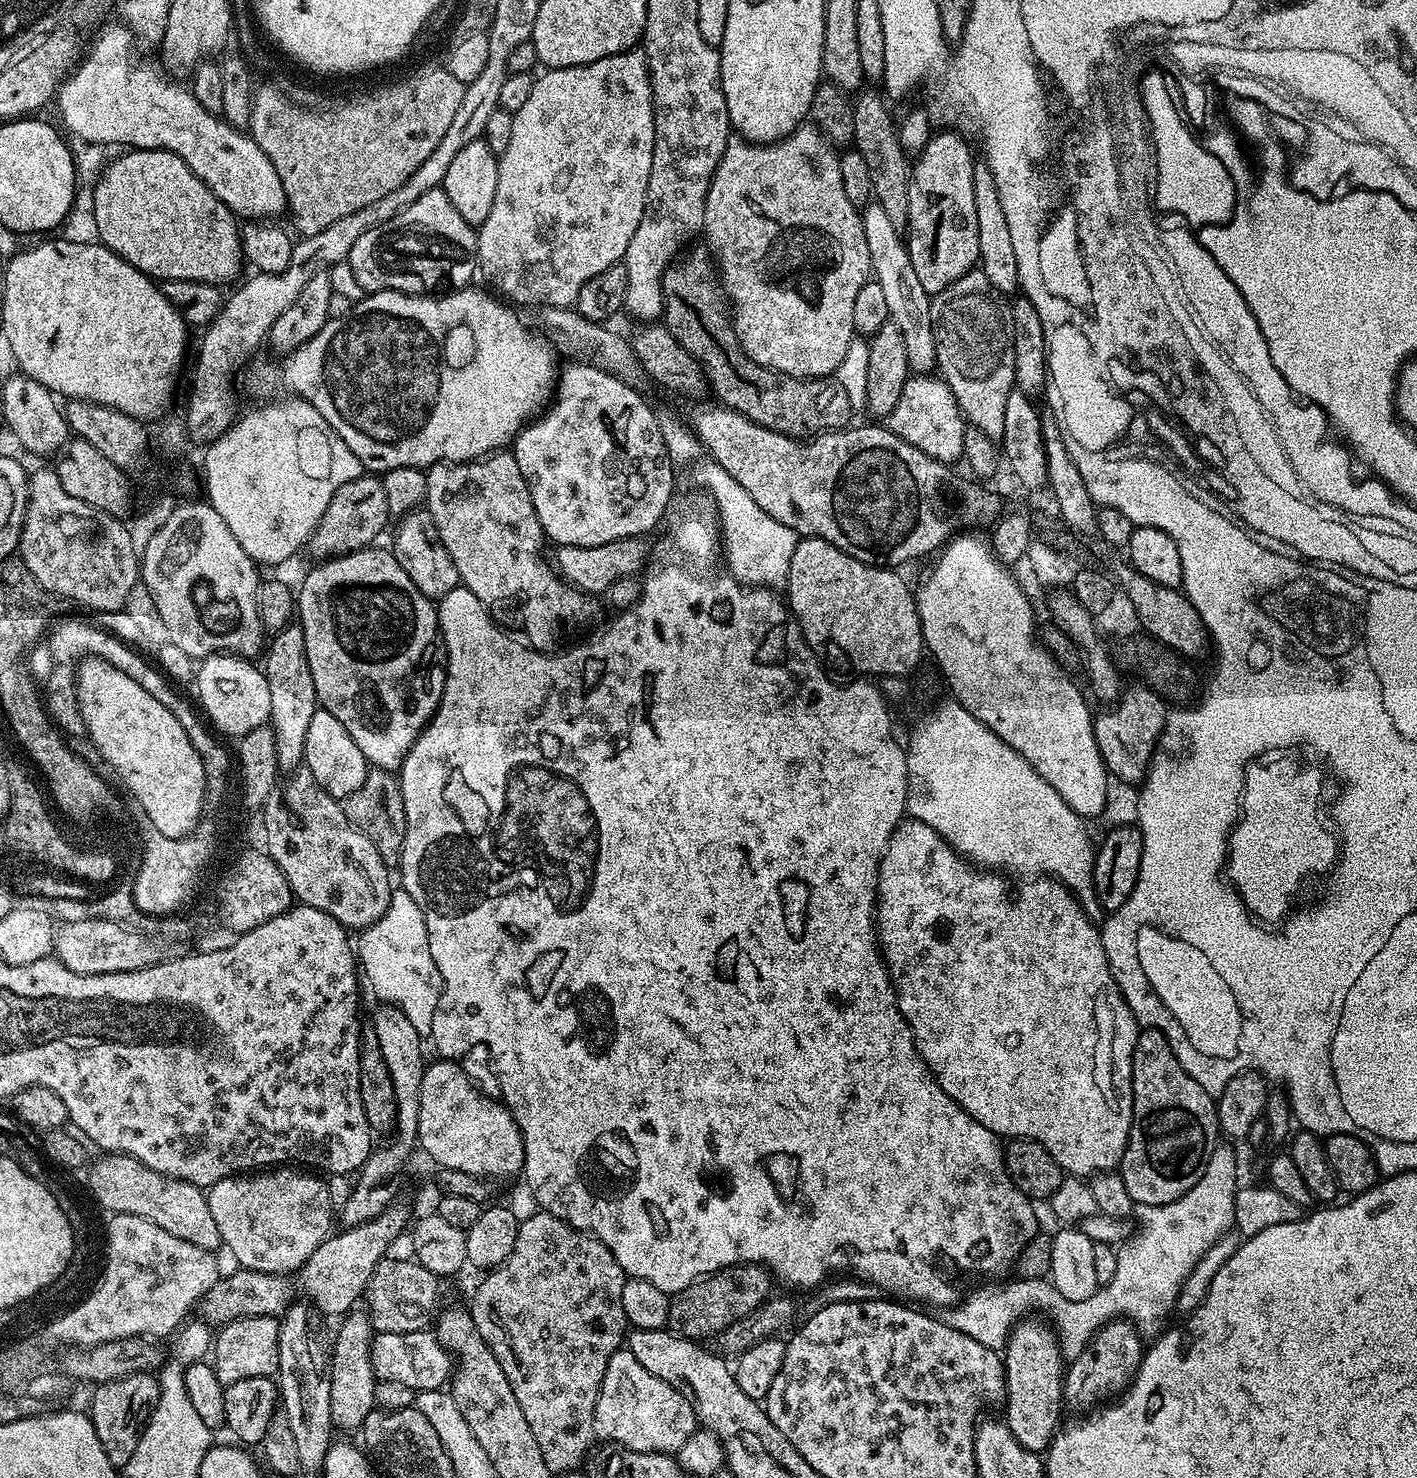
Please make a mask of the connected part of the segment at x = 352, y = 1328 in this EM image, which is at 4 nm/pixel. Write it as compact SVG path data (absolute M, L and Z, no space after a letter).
M353 1310L339 1321L340 1329L336 1332L336 1341L330 1344L330 1414L337 1429L356 1428L376 1408L374 1386L376 1371L372 1365L372 1337L374 1329L367 1311Z

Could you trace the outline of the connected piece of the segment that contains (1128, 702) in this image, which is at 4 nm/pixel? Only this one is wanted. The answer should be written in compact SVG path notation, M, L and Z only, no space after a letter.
M1141 684L1133 688L1125 687L1119 700L1100 710L1104 712L1097 711L1092 721L1096 745L1109 777L1116 779L1117 776L1122 783L1133 786L1139 785L1148 772L1148 765L1152 762L1156 743L1160 740L1170 711L1165 697L1155 688Z

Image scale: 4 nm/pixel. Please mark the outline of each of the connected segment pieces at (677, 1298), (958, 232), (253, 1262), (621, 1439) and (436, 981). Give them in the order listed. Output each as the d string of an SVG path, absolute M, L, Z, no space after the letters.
M734 1264L693 1280L681 1292L671 1297L668 1306L667 1327L677 1336L704 1342L707 1336L715 1337L739 1319L746 1318L756 1307L773 1295L774 1277L759 1264Z
M940 130L915 157L908 183L906 243L922 290L935 294L980 263L978 210L974 210L974 157L956 130Z
M276 1166L271 1170L257 1171L255 1174L233 1174L213 1184L207 1189L206 1195L210 1215L214 1217L214 1223L218 1226L221 1245L225 1249L228 1247L229 1254L240 1263L237 1265L249 1272L265 1272L282 1277L287 1277L288 1272L299 1273L310 1254L314 1254L314 1250L318 1250L321 1242L328 1239L333 1231L334 1209L330 1202L328 1185L308 1170Z
M626 1350L615 1352L606 1366L598 1402L594 1406L594 1426L602 1441L629 1448L632 1452L667 1452L675 1454L698 1431L698 1421L690 1402L674 1386L654 1378L650 1370L638 1366L638 1358Z
M393 889L382 918L357 936L356 956L363 977L365 974L380 1002L402 1010L421 1036L429 1035L442 986L441 975L430 954L421 908L404 889Z

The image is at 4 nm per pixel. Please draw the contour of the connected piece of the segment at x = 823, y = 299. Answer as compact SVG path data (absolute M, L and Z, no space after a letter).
M815 126L796 128L783 140L776 140L772 144L753 144L750 140L732 138L729 139L728 149L722 154L714 170L714 178L706 194L702 236L708 239L708 248L713 252L711 255L718 269L721 289L730 305L732 326L736 329L740 348L763 368L773 368L787 376L799 376L801 380L828 378L836 373L850 342L854 339L854 298L858 298L858 290L862 290L862 286L868 283L872 276L870 250L866 250L866 234L862 230L861 213L851 204L850 199L846 198L839 162L837 149L824 139L819 128Z

